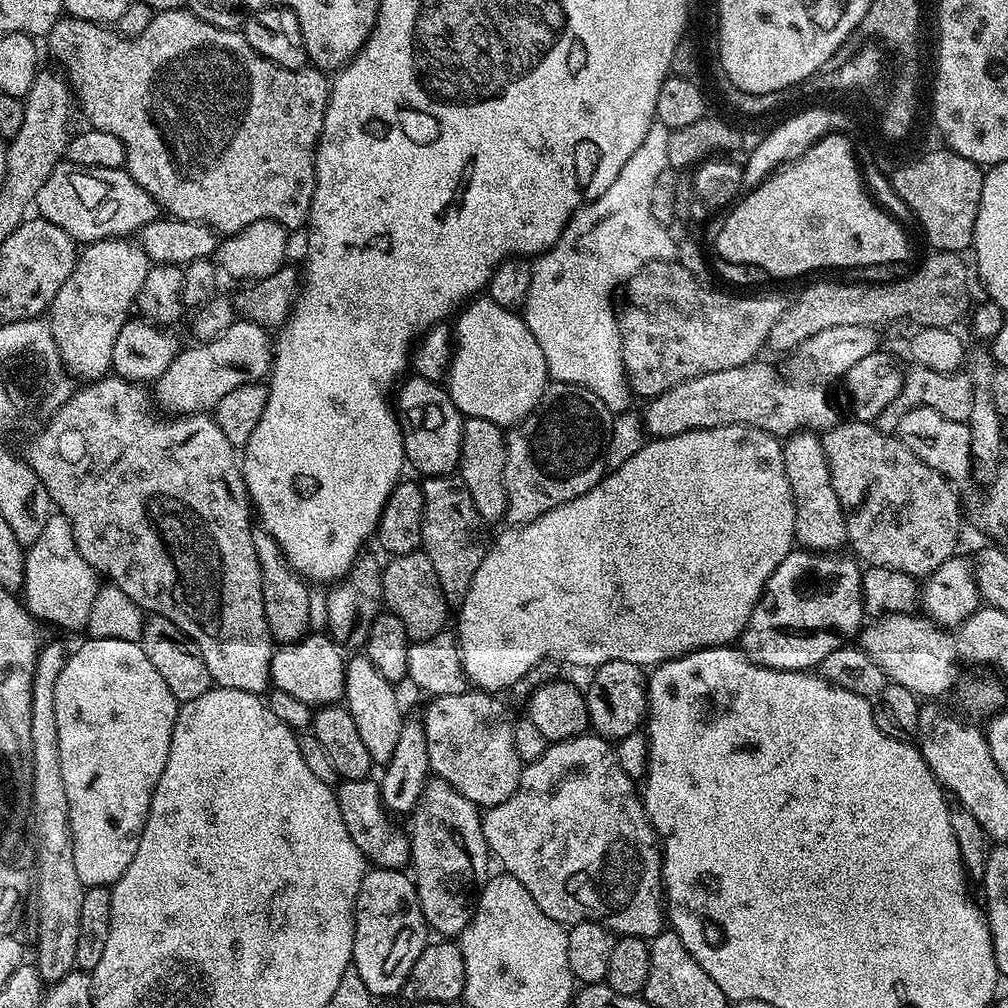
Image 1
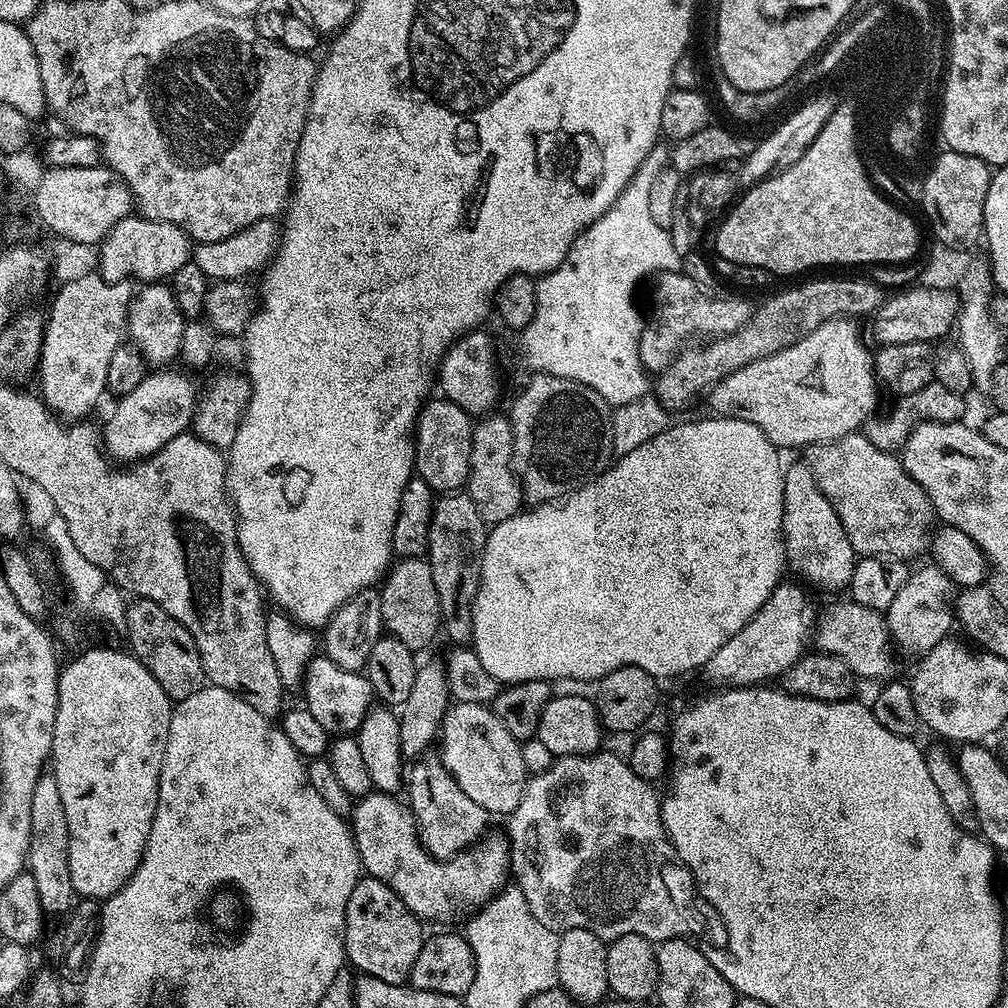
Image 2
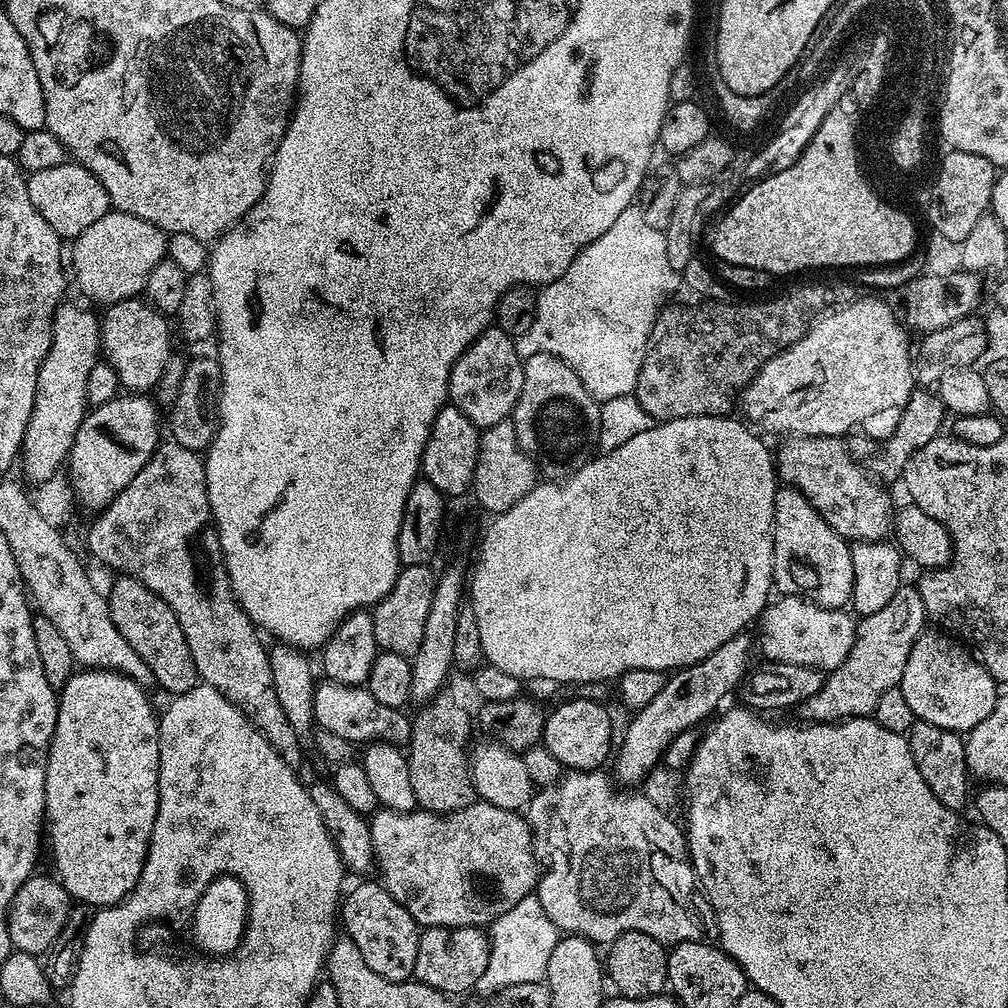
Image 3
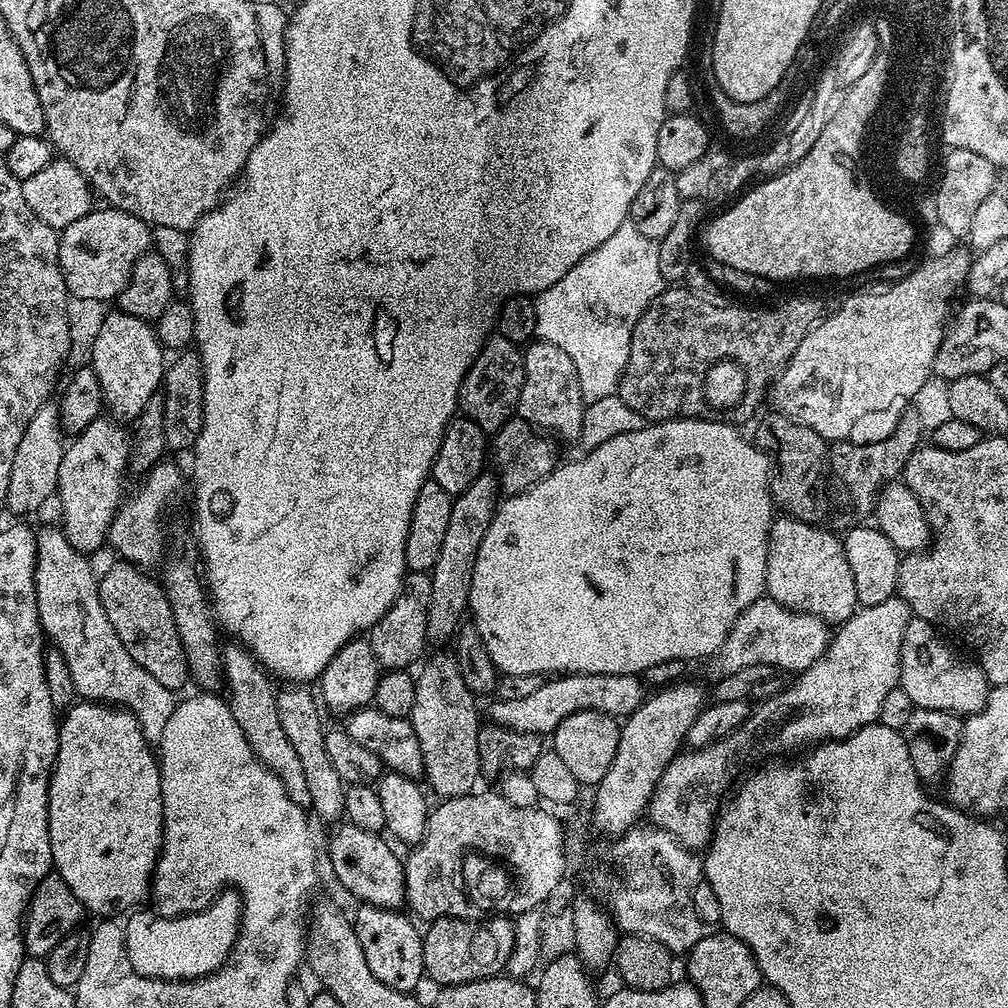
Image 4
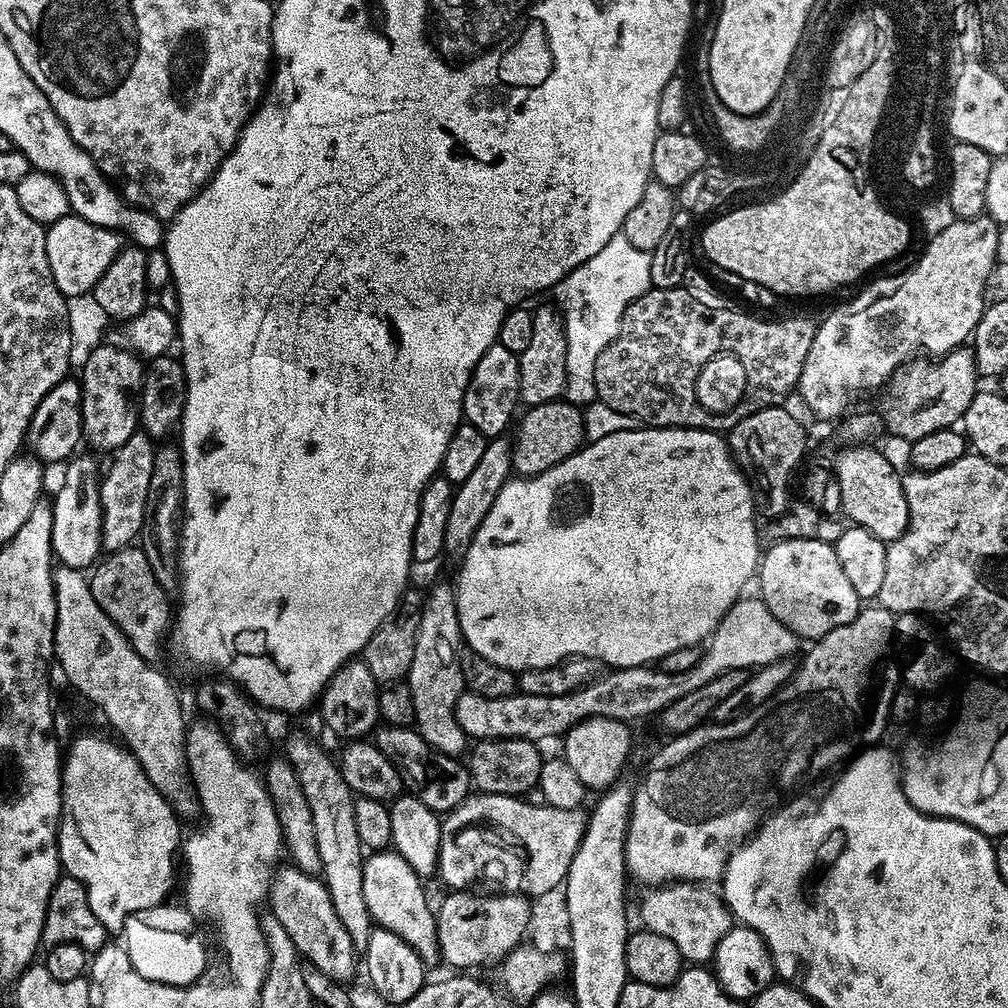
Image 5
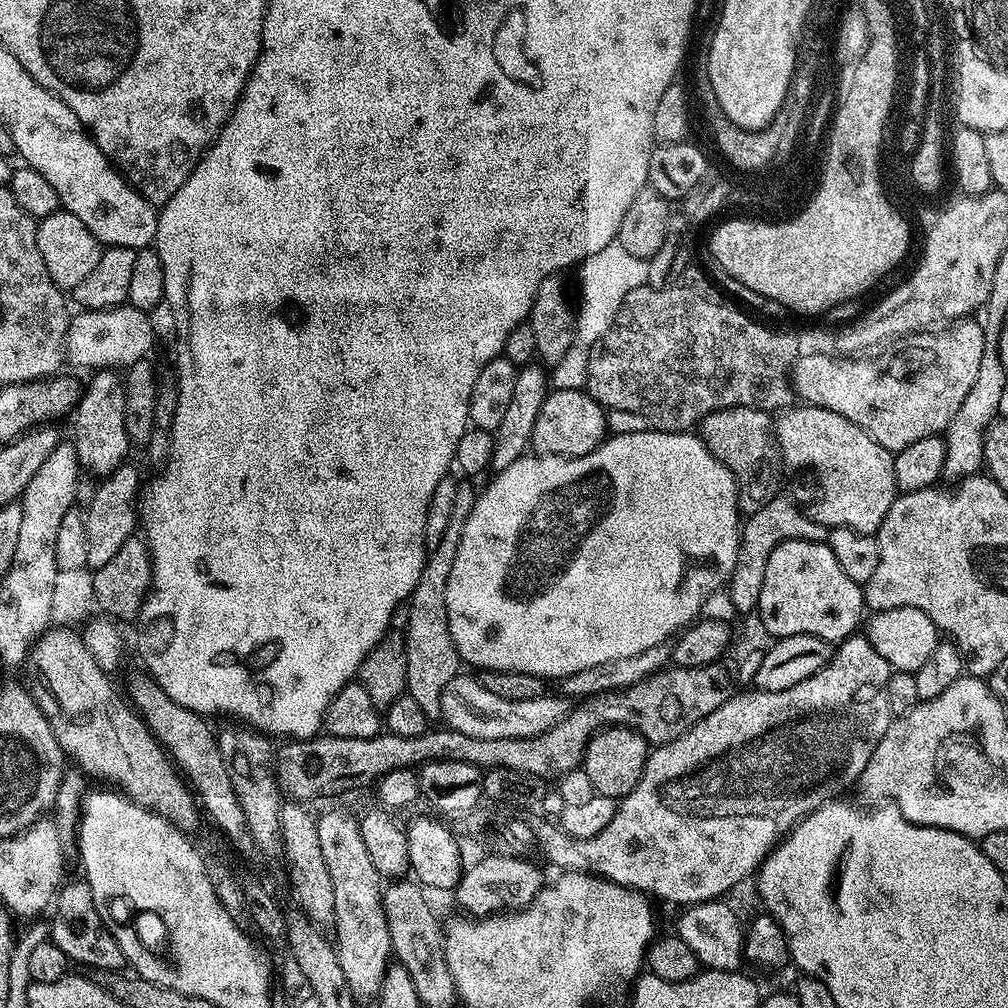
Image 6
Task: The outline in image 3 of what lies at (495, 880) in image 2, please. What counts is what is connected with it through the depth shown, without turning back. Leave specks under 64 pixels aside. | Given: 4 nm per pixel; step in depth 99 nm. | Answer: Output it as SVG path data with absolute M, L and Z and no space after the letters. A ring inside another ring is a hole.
M473 802L447 815L423 810L395 812L381 807L372 813L368 829L378 872L380 868L379 879L390 895L400 901L405 910L416 919L417 925L424 928L488 926L516 903L533 895L536 881L540 879L542 868L534 847L532 825L519 811L485 802ZM476 872L484 872L484 876L496 876L496 901L479 896L476 888L468 888L468 880L472 880Z

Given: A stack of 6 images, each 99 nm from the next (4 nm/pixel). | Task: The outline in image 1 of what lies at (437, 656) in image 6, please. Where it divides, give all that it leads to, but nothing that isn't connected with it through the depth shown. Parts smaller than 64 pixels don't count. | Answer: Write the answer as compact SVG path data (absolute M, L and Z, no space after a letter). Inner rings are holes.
M439 778L429 779L416 803L416 809L410 813L412 825L407 825L410 868L416 881L416 893L422 906L424 921L429 929L440 938L456 938L464 931L475 912L480 891L490 877L488 860L490 853L484 837L484 821L479 807L463 797L452 785Z

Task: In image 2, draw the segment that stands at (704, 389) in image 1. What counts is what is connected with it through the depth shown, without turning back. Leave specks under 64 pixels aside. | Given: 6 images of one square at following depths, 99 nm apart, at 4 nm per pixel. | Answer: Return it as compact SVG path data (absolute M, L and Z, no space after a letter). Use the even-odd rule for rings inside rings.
M852 318L827 320L818 326L818 330L794 342L794 346L786 346L786 350L778 350L778 354L750 362L742 366L742 370L734 370L734 374L722 378L707 393L706 401L716 416L729 416L758 426L758 430L762 430L762 434L766 434L766 438L770 438L770 442L780 450L804 450L809 444L825 444L828 440L837 440L857 431L877 411L878 381L874 373L873 353L870 348L868 352L856 324L859 323Z

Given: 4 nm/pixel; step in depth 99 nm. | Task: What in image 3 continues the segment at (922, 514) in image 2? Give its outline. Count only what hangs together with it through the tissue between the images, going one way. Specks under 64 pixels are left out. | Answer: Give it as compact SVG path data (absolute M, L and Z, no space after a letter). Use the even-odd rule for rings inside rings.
M789 435L788 440L780 449L775 449L774 463L779 476L789 488L797 488L812 505L816 507L818 514L827 524L833 528L839 536L849 542L861 540L883 541L884 536L893 531L894 528L894 507L892 500L888 497L889 489L885 485L875 481L869 476L859 463L852 461L845 442L839 436L793 436Z

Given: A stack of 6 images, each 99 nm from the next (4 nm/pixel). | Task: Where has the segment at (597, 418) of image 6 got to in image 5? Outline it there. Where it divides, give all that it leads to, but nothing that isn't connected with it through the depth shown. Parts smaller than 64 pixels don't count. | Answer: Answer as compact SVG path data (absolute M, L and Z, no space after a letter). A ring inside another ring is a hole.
M561 398L533 404L527 411L519 417L520 429L512 440L512 466L517 477L542 474L584 447L584 413L575 403Z

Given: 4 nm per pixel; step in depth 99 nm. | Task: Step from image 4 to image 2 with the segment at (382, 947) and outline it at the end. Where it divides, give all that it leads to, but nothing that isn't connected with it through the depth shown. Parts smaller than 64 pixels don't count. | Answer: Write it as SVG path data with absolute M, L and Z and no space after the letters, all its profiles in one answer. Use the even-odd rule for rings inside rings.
M361 875L354 886L354 894L350 894L346 902L344 954L347 963L357 973L382 978L382 982L404 984L411 977L418 950L424 945L424 928L425 925L408 909L406 902L386 886L386 882Z

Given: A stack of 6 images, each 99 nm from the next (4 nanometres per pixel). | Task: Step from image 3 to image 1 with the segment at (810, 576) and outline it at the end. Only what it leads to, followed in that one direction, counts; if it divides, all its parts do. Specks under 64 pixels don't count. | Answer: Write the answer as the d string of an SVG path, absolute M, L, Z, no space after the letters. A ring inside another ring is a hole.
M815 431L796 432L783 441L786 478L790 478L790 490L796 507L796 544L809 552L841 551L848 544L848 527L844 507L834 494L834 482L830 482L830 466L826 462L824 447Z

